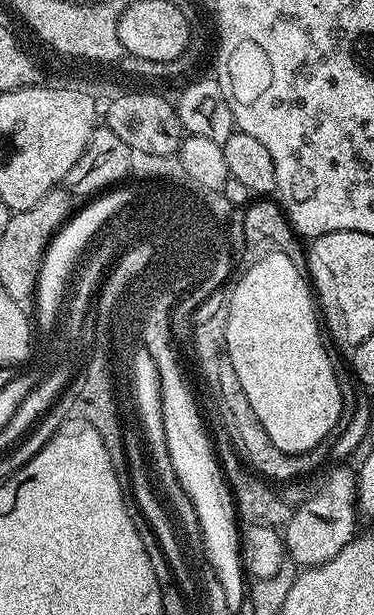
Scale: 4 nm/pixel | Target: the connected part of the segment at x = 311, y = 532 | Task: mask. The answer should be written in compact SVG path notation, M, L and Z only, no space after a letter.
M337 467L326 477L325 484L301 508L298 506L294 510L289 523L284 526L283 538L288 558L301 569L331 561L331 557L335 557L335 553L339 553L339 549L343 549L343 545L350 543L358 534L357 519L357 476L352 470Z

